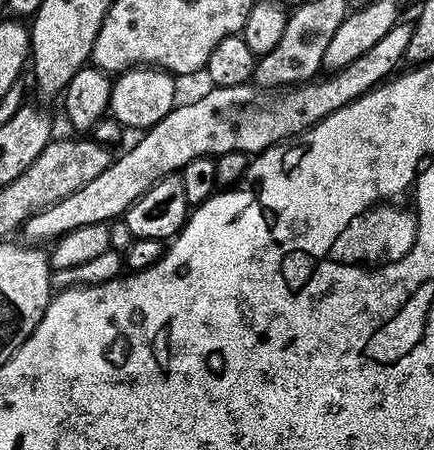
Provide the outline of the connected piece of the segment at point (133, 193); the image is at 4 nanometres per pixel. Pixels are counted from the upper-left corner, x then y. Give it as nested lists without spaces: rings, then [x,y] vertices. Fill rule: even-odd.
[[[400,21],[381,37],[372,49],[357,57],[352,64],[345,69],[330,72],[328,75],[308,80],[287,88],[258,88],[254,84],[243,84],[241,86],[214,87],[201,97],[183,105],[178,104],[157,125],[148,128],[138,139],[131,149],[127,150],[120,158],[119,156],[105,169],[100,176],[83,185],[77,193],[71,193],[69,197],[63,198],[54,205],[46,207],[33,217],[23,222],[21,235],[28,244],[41,245],[43,241],[58,240],[63,234],[79,228],[81,225],[95,223],[109,223],[118,220],[126,214],[128,208],[140,199],[145,192],[156,183],[157,180],[167,175],[176,174],[181,171],[189,161],[202,158],[218,157],[225,152],[245,152],[248,155],[256,155],[270,147],[278,146],[303,131],[307,131],[313,124],[319,123],[329,113],[343,108],[345,104],[370,91],[372,87],[384,82],[391,74],[396,72],[395,68],[399,61],[406,56],[409,41],[412,39],[412,26],[405,21]]]

